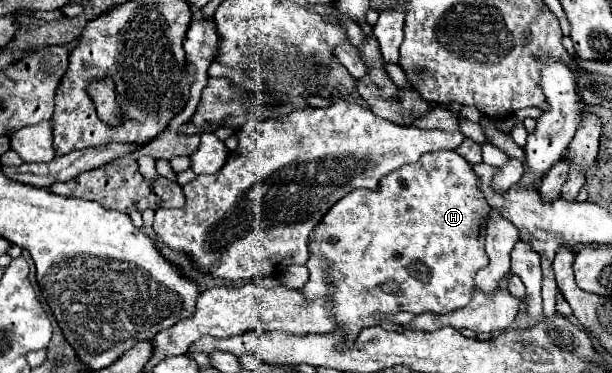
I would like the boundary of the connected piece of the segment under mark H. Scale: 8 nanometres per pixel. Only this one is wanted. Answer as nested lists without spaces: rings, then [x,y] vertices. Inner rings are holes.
[[[455,150],[423,154],[415,164],[405,164],[403,168],[383,176],[375,190],[357,188],[349,192],[331,208],[331,212],[327,212],[327,216],[323,216],[323,224],[311,232],[311,252],[305,264],[311,276],[303,292],[307,300],[319,296],[333,298],[333,314],[339,328],[347,332],[347,344],[355,340],[361,328],[377,326],[381,322],[381,314],[447,314],[463,308],[463,304],[469,304],[471,300],[475,272],[489,264],[483,232],[487,212],[491,212],[491,206],[479,188],[479,176],[467,160],[463,160]],[[387,280],[397,282],[397,292],[389,293],[380,288]]]

